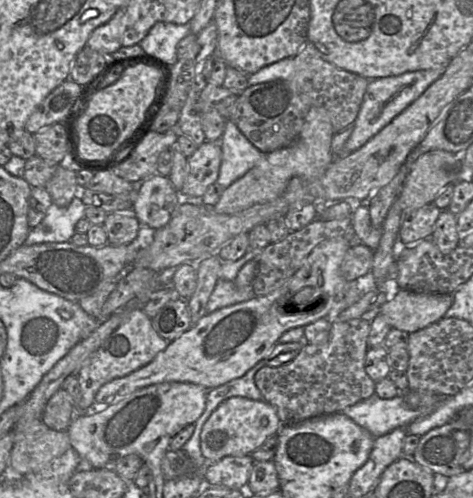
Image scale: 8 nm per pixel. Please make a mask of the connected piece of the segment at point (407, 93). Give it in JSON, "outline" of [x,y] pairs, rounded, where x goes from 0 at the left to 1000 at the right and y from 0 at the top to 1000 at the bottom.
{"outline":[[[945,131],[905,141],[858,145],[841,153],[780,161],[763,217],[748,245],[746,265],[727,291],[725,311],[738,311],[759,299],[820,251],[839,231],[886,197],[915,165],[937,151]]]}

